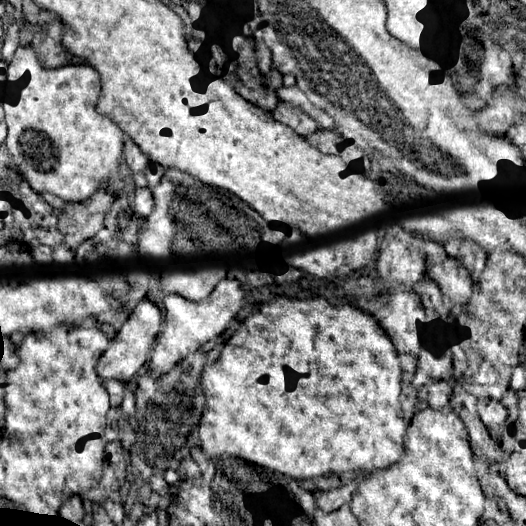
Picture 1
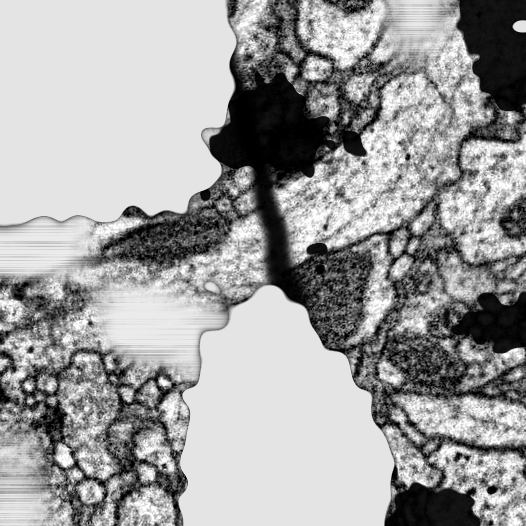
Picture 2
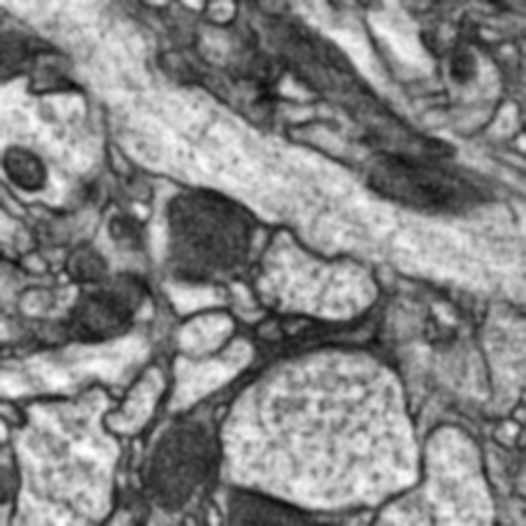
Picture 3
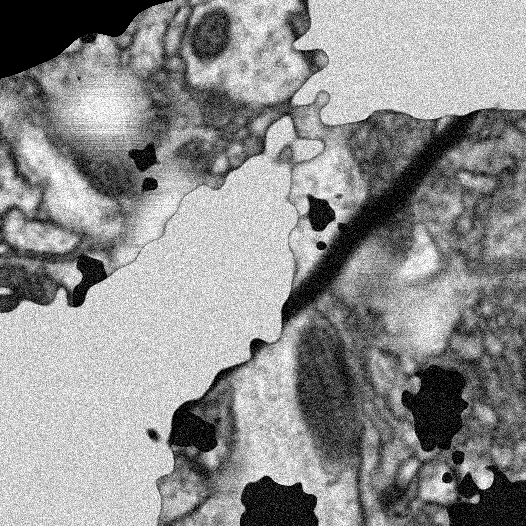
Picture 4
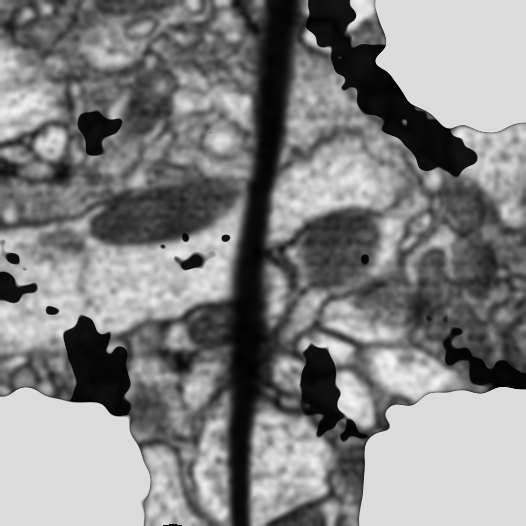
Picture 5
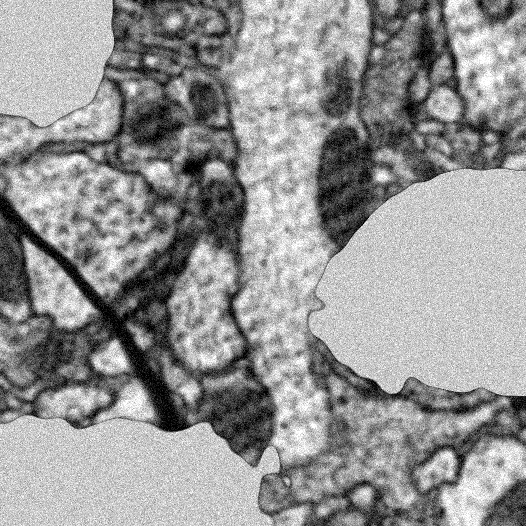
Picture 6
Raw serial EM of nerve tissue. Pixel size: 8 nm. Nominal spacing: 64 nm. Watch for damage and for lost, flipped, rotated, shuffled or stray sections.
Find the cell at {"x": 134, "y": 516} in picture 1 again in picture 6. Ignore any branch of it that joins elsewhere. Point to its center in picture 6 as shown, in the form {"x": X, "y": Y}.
{"x": 27, "y": 351}

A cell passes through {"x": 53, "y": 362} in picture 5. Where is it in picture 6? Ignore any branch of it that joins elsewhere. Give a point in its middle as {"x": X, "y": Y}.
{"x": 209, "y": 59}

